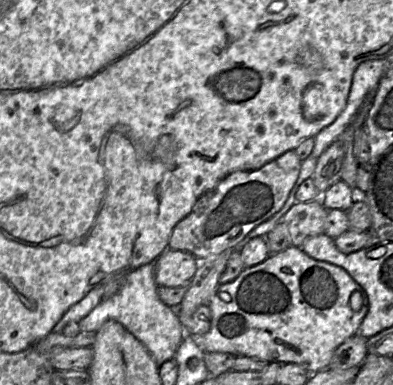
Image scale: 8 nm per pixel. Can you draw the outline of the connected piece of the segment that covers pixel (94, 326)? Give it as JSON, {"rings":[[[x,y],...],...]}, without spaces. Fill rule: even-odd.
{"rings":[[[155,262],[129,272],[118,293],[103,300],[78,322],[81,332],[97,332],[107,320],[115,320],[146,346],[158,366],[169,361],[174,358],[180,343],[189,333],[186,333],[179,320],[178,308],[171,308],[161,301],[158,287],[155,281]]]}

